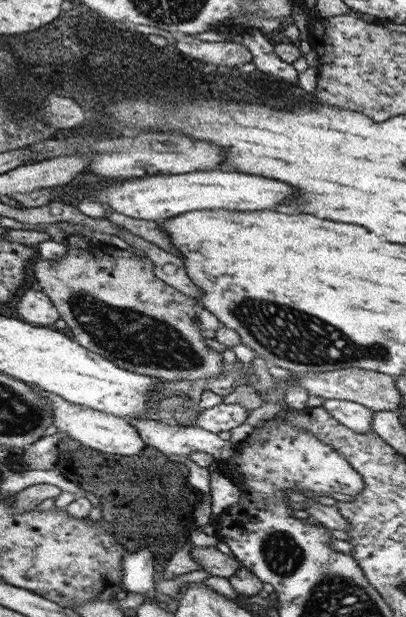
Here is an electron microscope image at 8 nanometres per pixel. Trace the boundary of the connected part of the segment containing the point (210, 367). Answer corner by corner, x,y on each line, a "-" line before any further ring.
67,240
66,257
48,261
40,257
33,265
34,277
58,310
62,321
72,330
72,337
88,351
94,351
114,365
150,375
165,381
195,380
219,376
224,371
222,354
210,348
202,336
202,325
194,311
197,301
166,284
154,274
154,264
148,257
96,242
91,247
72,247

